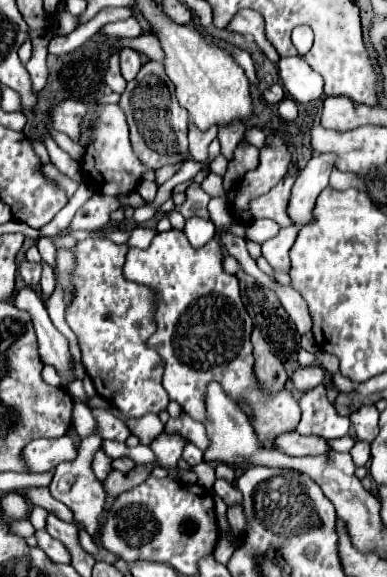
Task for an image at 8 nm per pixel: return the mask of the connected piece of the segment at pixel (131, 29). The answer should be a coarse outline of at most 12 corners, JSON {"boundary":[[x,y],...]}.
{"boundary":[[135,17],[103,27],[107,37],[139,37],[141,25]]}

